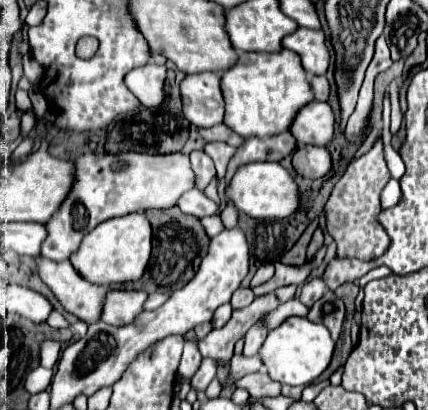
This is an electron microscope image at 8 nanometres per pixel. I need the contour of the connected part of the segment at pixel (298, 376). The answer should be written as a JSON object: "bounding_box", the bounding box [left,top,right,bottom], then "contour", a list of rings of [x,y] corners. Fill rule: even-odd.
{"bounding_box":[259,318,335,386],"contour":[[[287,318],[279,328],[269,332],[259,354],[263,358],[263,364],[267,366],[271,380],[289,386],[307,386],[315,382],[321,376],[321,372],[327,370],[333,350],[335,342],[329,330],[325,330],[325,326],[315,324],[309,318]]]}

